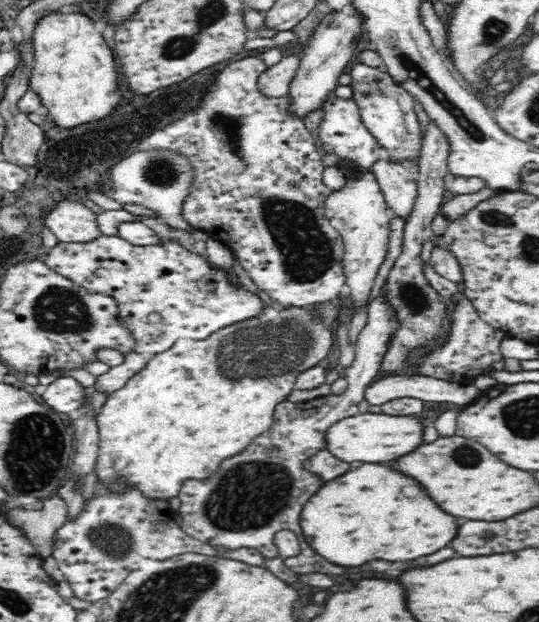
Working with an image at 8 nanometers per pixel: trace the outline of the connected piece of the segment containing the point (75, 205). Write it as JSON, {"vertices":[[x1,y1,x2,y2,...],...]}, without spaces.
{"vertices":[[64,199,56,202,45,217,45,225,59,242,85,242,100,237,97,215,81,200]]}

